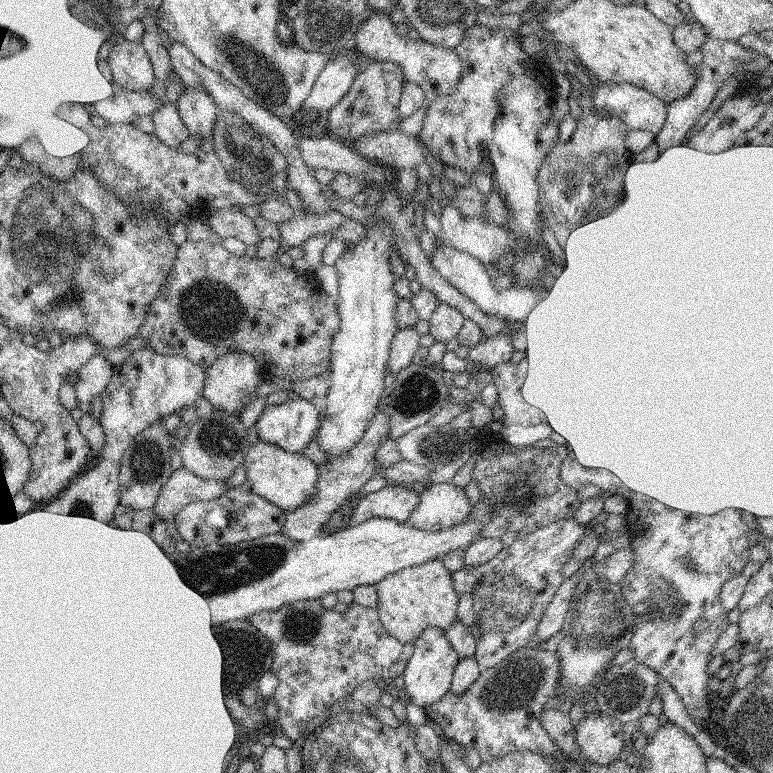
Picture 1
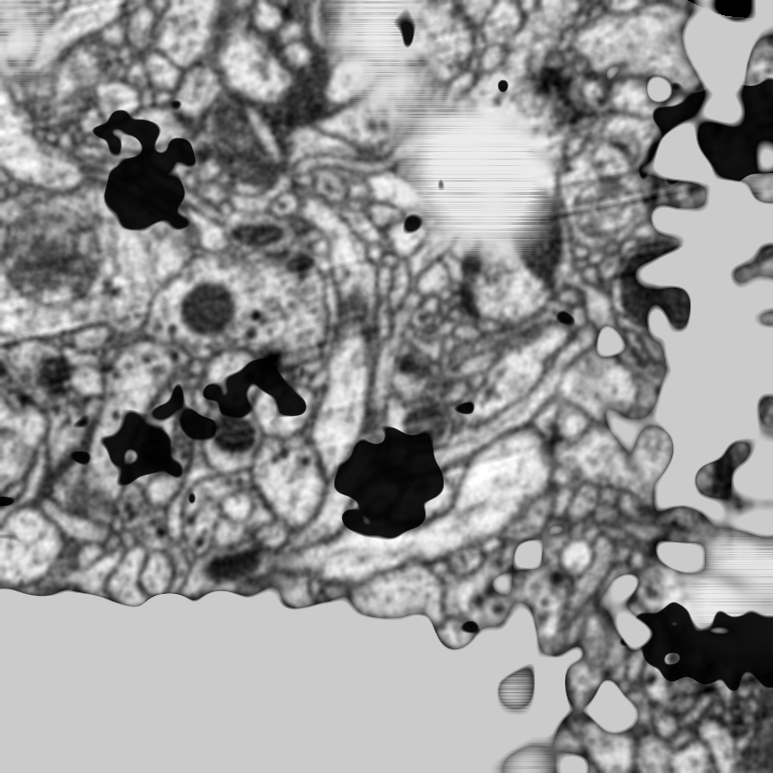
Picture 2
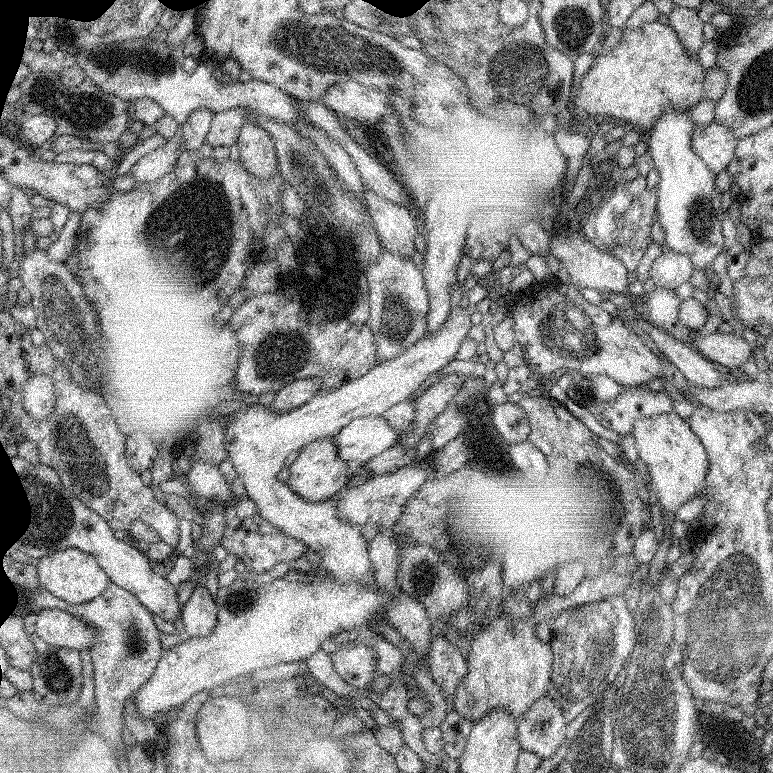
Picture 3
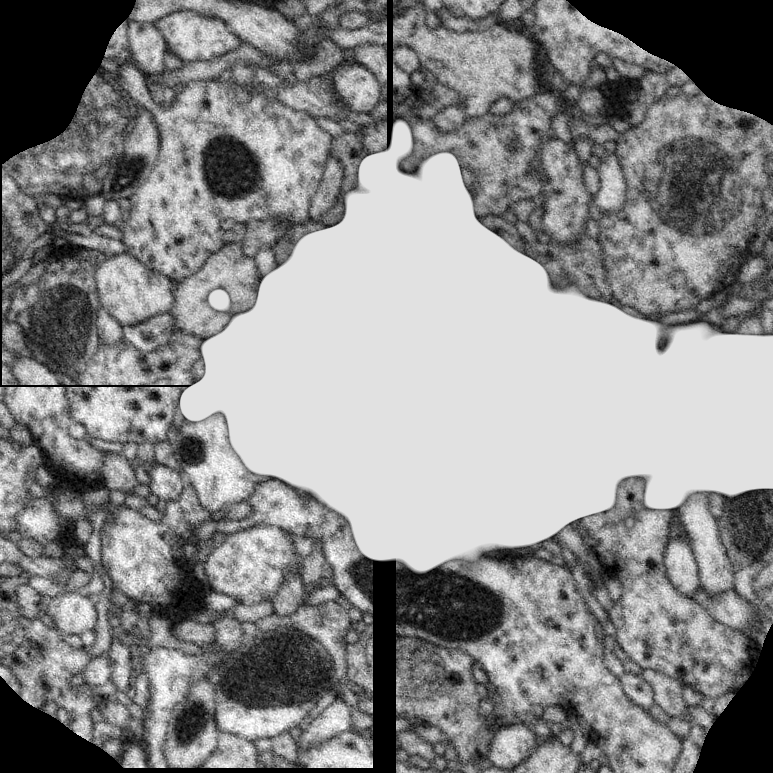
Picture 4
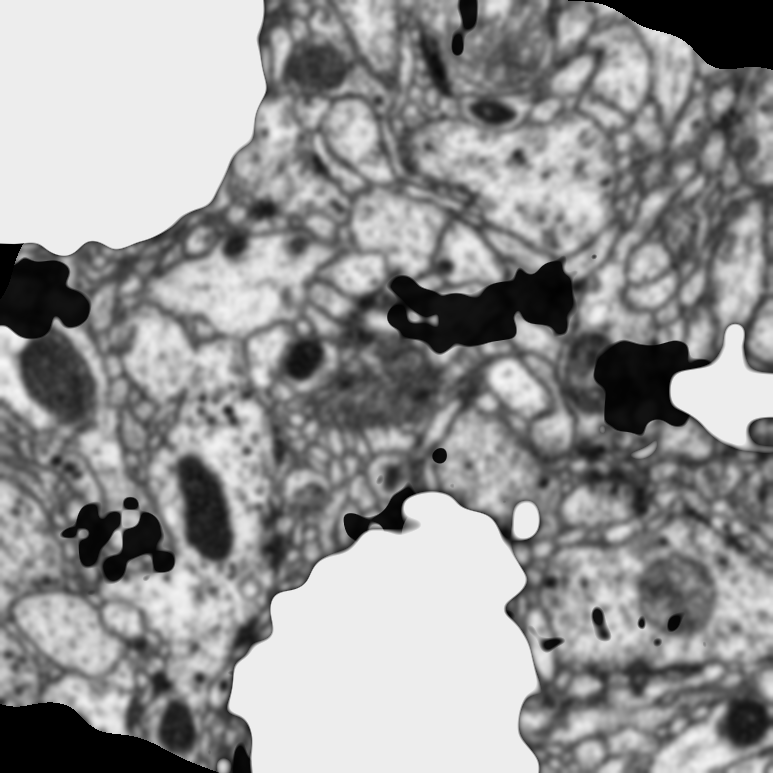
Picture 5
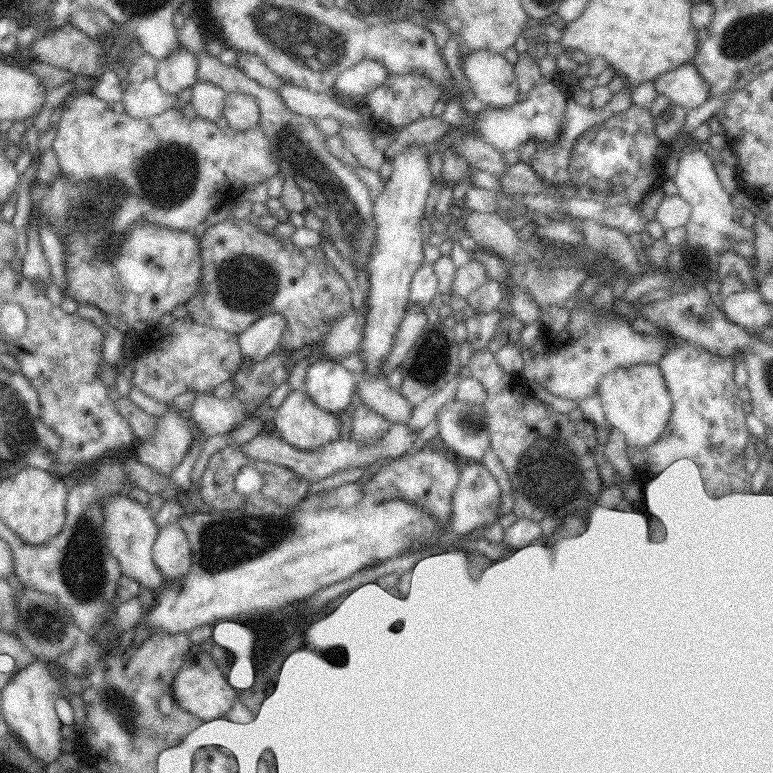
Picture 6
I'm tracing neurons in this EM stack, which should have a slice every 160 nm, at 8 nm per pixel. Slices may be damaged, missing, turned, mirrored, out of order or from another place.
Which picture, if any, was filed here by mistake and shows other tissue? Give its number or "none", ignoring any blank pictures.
none

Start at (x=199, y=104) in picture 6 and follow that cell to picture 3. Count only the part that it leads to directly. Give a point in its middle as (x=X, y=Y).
(x=224, y=129)

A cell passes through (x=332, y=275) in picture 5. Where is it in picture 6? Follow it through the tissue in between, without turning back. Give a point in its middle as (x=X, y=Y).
(x=475, y=502)

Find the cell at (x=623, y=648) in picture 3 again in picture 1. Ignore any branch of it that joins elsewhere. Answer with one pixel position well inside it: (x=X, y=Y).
(x=505, y=598)

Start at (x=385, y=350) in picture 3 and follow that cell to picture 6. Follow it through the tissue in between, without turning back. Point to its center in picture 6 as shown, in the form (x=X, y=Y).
(x=300, y=150)

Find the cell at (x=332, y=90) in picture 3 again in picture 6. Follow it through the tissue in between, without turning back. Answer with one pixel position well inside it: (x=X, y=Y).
(x=361, y=79)

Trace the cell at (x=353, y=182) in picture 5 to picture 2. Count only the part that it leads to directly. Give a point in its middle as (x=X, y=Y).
(x=457, y=636)

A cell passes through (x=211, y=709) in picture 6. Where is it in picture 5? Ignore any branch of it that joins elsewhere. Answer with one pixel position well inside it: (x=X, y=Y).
(x=622, y=72)

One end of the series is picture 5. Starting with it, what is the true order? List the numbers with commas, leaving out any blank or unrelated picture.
5, 4, 2, 1, 6, 3

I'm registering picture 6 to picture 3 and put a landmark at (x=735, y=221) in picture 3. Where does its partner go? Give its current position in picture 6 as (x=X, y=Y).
(x=733, y=168)

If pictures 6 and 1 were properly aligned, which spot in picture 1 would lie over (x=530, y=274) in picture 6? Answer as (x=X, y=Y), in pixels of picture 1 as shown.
(x=509, y=324)

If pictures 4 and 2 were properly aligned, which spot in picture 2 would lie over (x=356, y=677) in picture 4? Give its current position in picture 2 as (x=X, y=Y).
(x=639, y=228)

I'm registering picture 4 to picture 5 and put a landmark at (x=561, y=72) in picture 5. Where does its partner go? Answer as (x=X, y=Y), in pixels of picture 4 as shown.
(x=141, y=83)

